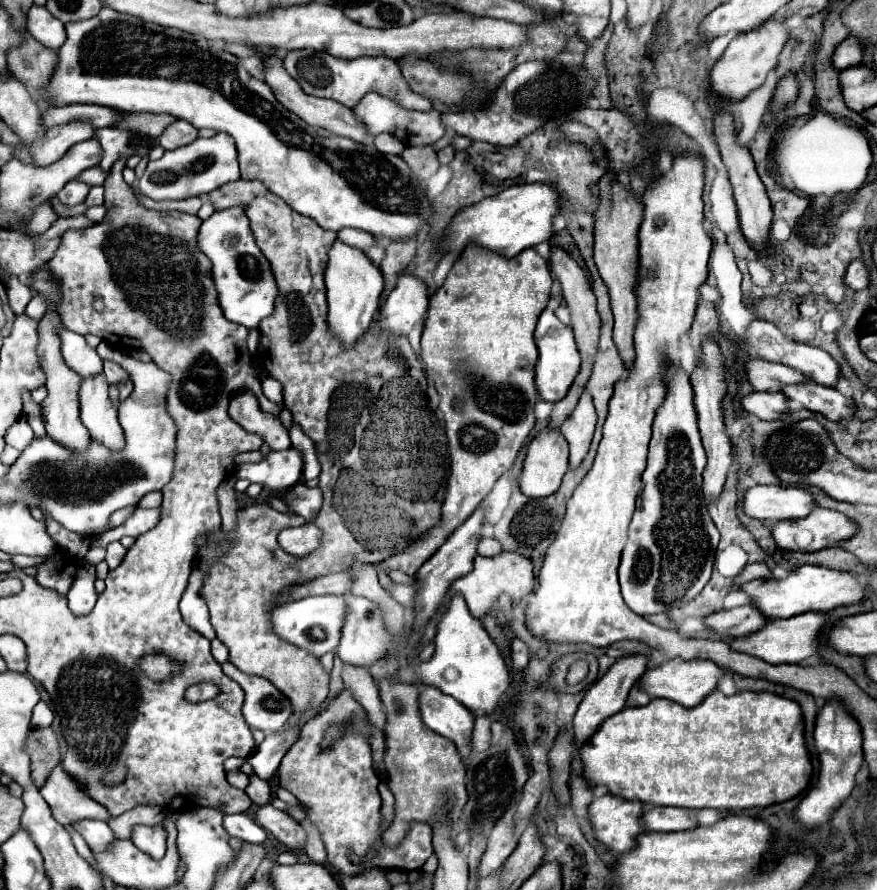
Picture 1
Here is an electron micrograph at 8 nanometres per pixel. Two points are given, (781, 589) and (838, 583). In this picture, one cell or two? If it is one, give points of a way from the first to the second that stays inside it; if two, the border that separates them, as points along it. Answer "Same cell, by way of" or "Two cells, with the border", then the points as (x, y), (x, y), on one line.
Same cell, by way of (789, 589)

